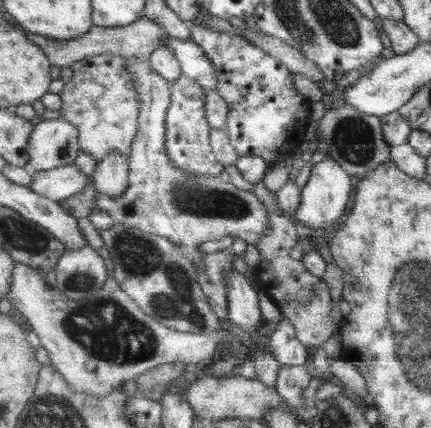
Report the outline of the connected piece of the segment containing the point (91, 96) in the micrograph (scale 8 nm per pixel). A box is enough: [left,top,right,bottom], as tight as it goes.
[60,55,140,162]

